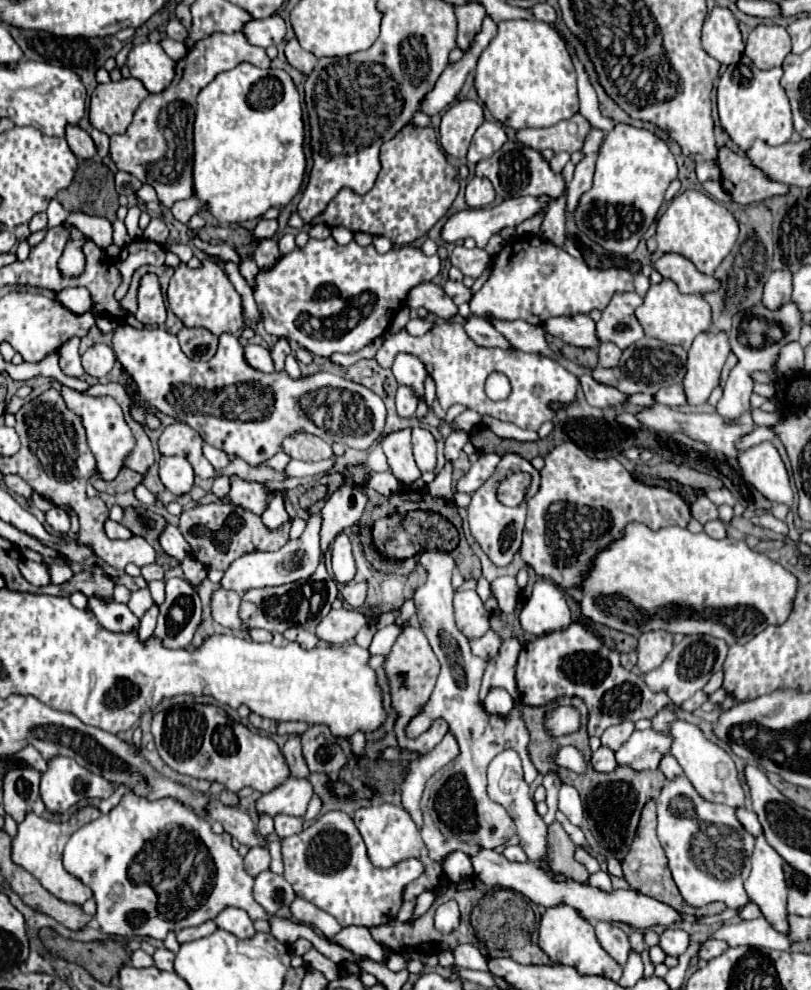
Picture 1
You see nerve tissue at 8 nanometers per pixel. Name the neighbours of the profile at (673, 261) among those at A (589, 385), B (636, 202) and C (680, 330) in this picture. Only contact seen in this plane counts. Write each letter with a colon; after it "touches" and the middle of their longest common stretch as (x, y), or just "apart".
A: apart
B: apart
C: touches (679, 289)

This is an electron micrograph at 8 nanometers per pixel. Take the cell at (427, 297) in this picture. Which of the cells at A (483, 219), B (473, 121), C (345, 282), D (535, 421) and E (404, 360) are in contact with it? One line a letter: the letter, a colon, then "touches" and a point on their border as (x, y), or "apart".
A: apart
B: apart
C: touches (414, 286)
D: touches (444, 319)
E: apart

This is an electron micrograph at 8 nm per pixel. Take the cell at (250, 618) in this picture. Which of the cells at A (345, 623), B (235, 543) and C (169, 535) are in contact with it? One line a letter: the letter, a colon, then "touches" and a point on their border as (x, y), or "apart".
A: touches (321, 619)
B: apart
C: apart

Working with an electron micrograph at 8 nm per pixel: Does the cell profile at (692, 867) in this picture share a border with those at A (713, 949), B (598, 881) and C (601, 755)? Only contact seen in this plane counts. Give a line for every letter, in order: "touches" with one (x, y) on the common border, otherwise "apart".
A: apart
B: apart
C: apart

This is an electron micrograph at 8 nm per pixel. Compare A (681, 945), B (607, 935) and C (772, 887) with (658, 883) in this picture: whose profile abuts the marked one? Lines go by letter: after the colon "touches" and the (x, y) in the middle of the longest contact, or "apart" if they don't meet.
A: apart
B: apart
C: apart

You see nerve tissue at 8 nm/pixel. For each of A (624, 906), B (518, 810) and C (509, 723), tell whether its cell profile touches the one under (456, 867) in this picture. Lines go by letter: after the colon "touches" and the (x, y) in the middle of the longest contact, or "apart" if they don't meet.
A: touches (471, 866)
B: apart
C: touches (454, 852)

